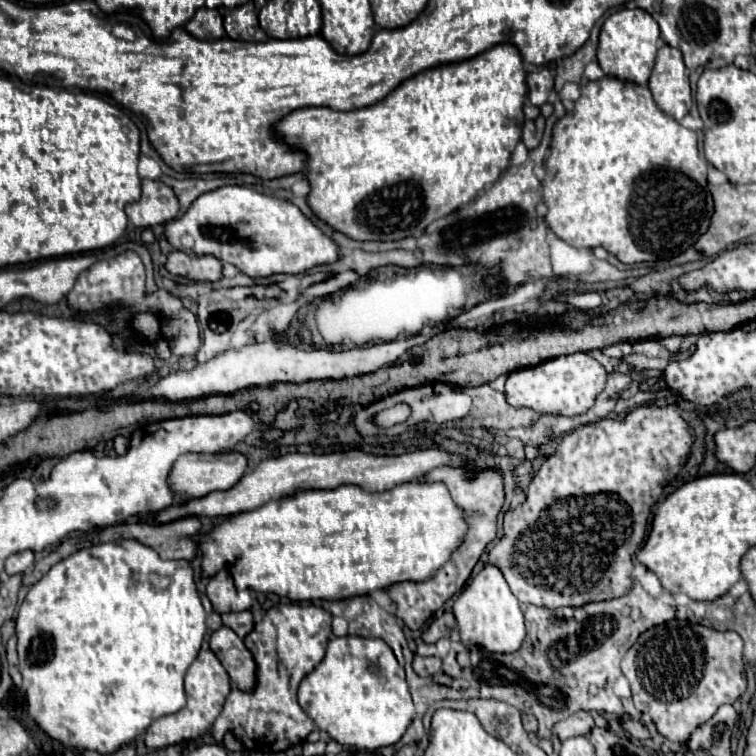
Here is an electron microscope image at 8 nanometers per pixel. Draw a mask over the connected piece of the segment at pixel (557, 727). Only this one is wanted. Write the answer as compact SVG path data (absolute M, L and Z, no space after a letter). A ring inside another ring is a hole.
M577 711L575 715L555 723L553 725L553 735L557 735L563 741L563 739L569 739L569 737L587 735L587 731L591 731L593 725L595 725L593 717L587 711Z

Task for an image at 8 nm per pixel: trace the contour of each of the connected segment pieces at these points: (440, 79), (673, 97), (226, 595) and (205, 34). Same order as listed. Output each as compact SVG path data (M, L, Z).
M501 43L495 45L471 59L459 61L459 63L447 63L447 65L437 65L431 69L425 69L413 77L409 77L407 81L403 81L397 89L393 89L383 101L363 107L363 109L355 109L355 111L333 111L327 107L305 107L299 111L293 111L287 115L287 119L279 121L279 127L275 127L277 135L295 145L301 147L307 153L307 167L309 167L309 183L311 183L311 193L309 193L309 207L315 211L317 217L321 217L323 221L327 221L331 227L339 229L341 233L349 235L351 239L359 239L359 241L397 241L403 237L411 237L411 235L419 235L425 231L427 225L431 225L431 221L437 221L441 217L447 217L449 213L457 211L463 205L469 205L471 201L475 201L479 197L481 191L485 191L485 185L493 185L501 173L507 169L511 153L515 149L515 145L521 141L523 135L523 123L525 123L525 115L523 115L523 105L527 99L527 73L523 69L523 59L521 53L515 45L511 43Z
M663 45L657 51L657 61L649 77L649 89L663 113L677 121L689 113L693 97L689 77L685 73L683 53L679 49Z
M223 567L217 575L211 577L211 581L207 583L207 597L217 613L251 609L249 591L239 591L235 587L231 571L227 567Z
M199 9L195 13L195 17L185 25L185 29L201 39L201 41L207 41L207 39L221 39L225 37L225 29L223 27L223 17L215 11L215 9Z

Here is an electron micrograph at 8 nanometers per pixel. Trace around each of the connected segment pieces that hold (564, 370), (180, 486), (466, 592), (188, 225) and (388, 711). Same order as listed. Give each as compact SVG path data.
M587 353L559 356L555 359L509 373L505 381L505 399L513 407L529 407L541 415L581 415L587 413L599 393L605 389L607 371Z
M225 451L215 455L201 455L201 453L185 453L175 461L175 467L169 475L171 489L175 491L177 499L195 499L203 497L213 491L225 491L231 489L247 471L247 457L237 451Z
M487 565L479 575L459 593L453 605L461 643L465 647L481 647L489 653L513 653L525 639L525 619L517 597L505 583L503 573L495 565Z
M225 185L195 199L195 203L181 219L165 225L165 235L175 249L191 257L213 255L225 263L235 265L249 277L269 277L275 273L305 273L317 265L335 263L341 257L339 245L329 239L313 221L309 221L297 205L239 185Z
M351 635L331 639L319 667L299 685L297 699L301 709L331 739L367 751L395 745L415 717L405 671L381 639Z

